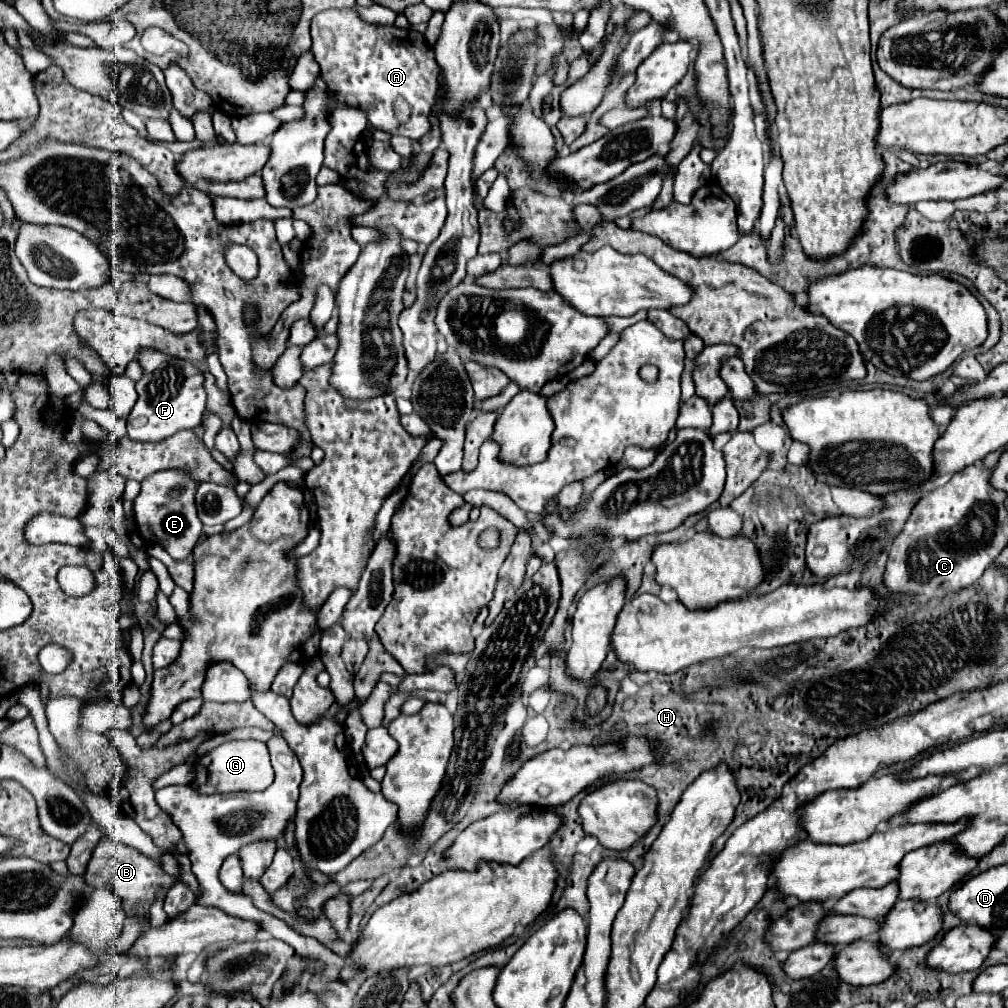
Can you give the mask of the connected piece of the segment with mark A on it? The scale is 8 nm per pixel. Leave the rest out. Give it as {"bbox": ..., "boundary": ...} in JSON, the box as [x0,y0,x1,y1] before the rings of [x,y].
{"bbox":[311,9,437,141],"boundary":[[[329,9],[317,13],[311,21],[311,53],[321,67],[321,79],[327,85],[331,97],[331,109],[337,105],[359,107],[367,113],[371,127],[389,131],[391,135],[403,135],[419,141],[429,131],[429,109],[437,97],[437,63],[433,49],[425,37],[415,29],[399,29],[387,25],[365,23],[355,9]]]}

